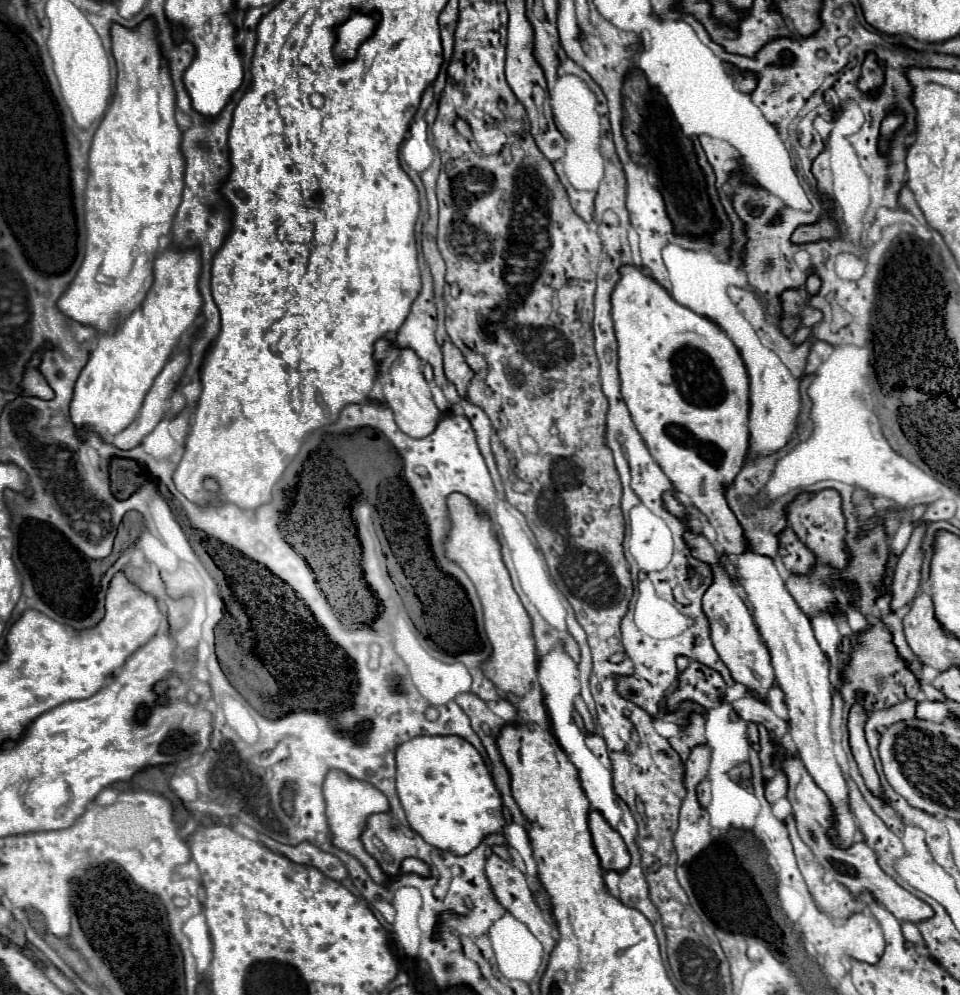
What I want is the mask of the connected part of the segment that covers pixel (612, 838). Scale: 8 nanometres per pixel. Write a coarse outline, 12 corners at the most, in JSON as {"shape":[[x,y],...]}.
{"shape":[[590,811],[590,833],[604,871],[624,871],[622,837]]}

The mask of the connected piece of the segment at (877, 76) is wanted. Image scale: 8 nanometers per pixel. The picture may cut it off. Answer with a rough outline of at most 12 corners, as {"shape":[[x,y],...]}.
{"shape":[[870,53],[862,65],[860,91],[880,87],[884,71]]}

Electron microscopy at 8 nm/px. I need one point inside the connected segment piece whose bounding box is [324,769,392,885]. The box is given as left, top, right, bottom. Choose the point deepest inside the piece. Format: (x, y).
(349, 802)

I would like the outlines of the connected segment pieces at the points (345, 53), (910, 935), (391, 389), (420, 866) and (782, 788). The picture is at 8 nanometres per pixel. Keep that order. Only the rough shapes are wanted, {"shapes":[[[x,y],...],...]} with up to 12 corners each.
{"shapes":[[[354,13],[338,25],[336,55],[354,59],[374,33],[378,15]],[[902,923],[904,937],[914,945],[924,945],[924,939],[914,923]],[[376,341],[384,399],[414,439],[434,433],[442,411],[418,355]],[[404,859],[400,873],[430,877],[430,865],[420,859]],[[786,775],[776,777],[766,785],[764,795],[770,805],[782,799],[788,791]]]}

